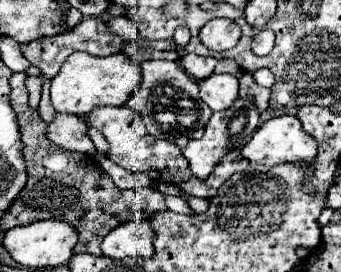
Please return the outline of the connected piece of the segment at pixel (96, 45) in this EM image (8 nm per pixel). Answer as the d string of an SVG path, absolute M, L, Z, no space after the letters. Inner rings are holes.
M87 17L87 19L83 19L79 25L75 25L73 29L69 29L67 33L53 35L53 37L41 37L41 39L35 39L35 41L29 41L29 43L21 45L21 53L25 55L25 59L27 59L31 65L35 65L35 67L41 69L43 77L53 79L53 77L59 73L59 67L63 65L63 61L65 61L71 53L75 53L75 51L111 55L111 53L121 51L121 47L123 47L121 37L117 37L115 33L111 33L103 19L99 19L99 17Z

